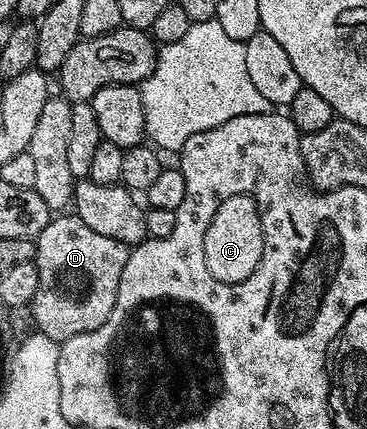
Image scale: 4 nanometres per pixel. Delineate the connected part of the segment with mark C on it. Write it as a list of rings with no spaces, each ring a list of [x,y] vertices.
[[[236,195],[227,197],[215,209],[215,217],[211,217],[211,225],[207,225],[207,237],[203,241],[203,257],[212,268],[212,274],[223,280],[245,278],[250,272],[255,272],[255,265],[263,257],[263,225],[261,210],[252,195]]]

